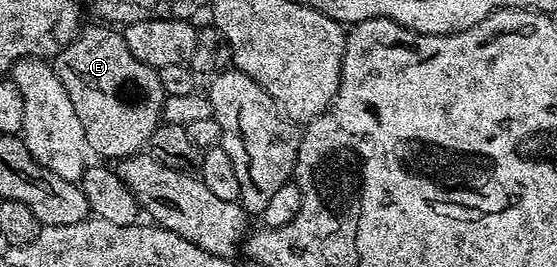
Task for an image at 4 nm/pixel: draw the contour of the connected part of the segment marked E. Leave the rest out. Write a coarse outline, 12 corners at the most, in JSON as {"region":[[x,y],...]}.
{"region":[[101,23],[51,64],[101,159],[162,124],[158,70]]}

